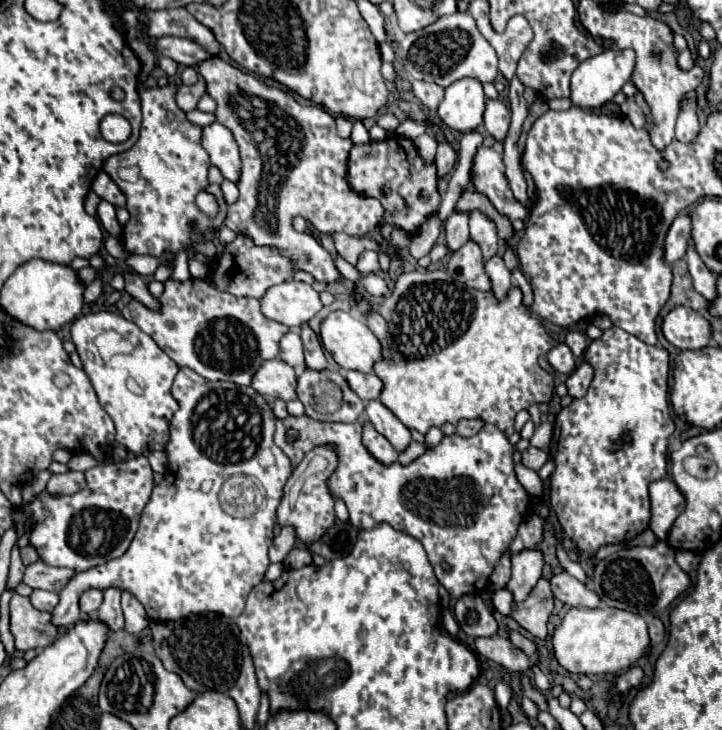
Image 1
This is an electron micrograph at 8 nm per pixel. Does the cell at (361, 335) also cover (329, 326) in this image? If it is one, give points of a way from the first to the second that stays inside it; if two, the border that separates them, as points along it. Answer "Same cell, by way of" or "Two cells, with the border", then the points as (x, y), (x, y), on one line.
Same cell, by way of (347, 328)

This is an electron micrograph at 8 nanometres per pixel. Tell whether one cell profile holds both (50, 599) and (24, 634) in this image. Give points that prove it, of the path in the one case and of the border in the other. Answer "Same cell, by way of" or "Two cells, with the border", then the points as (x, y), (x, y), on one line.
Two cells, with the border (30, 597), (31, 602), (33, 603), (33, 606), (35, 608), (38, 608), (42, 611), (52, 612)

